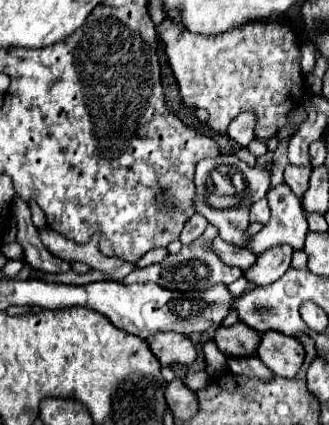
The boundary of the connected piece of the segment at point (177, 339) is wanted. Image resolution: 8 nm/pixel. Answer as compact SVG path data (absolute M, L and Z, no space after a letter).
M177 332L155 334L155 338L147 338L147 344L163 366L169 366L169 364L189 366L197 358L193 340L183 334L177 334Z

